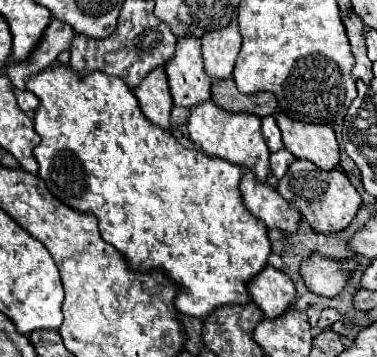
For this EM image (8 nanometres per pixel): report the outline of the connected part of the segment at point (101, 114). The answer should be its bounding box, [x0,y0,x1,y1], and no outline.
[27,66,271,320]

